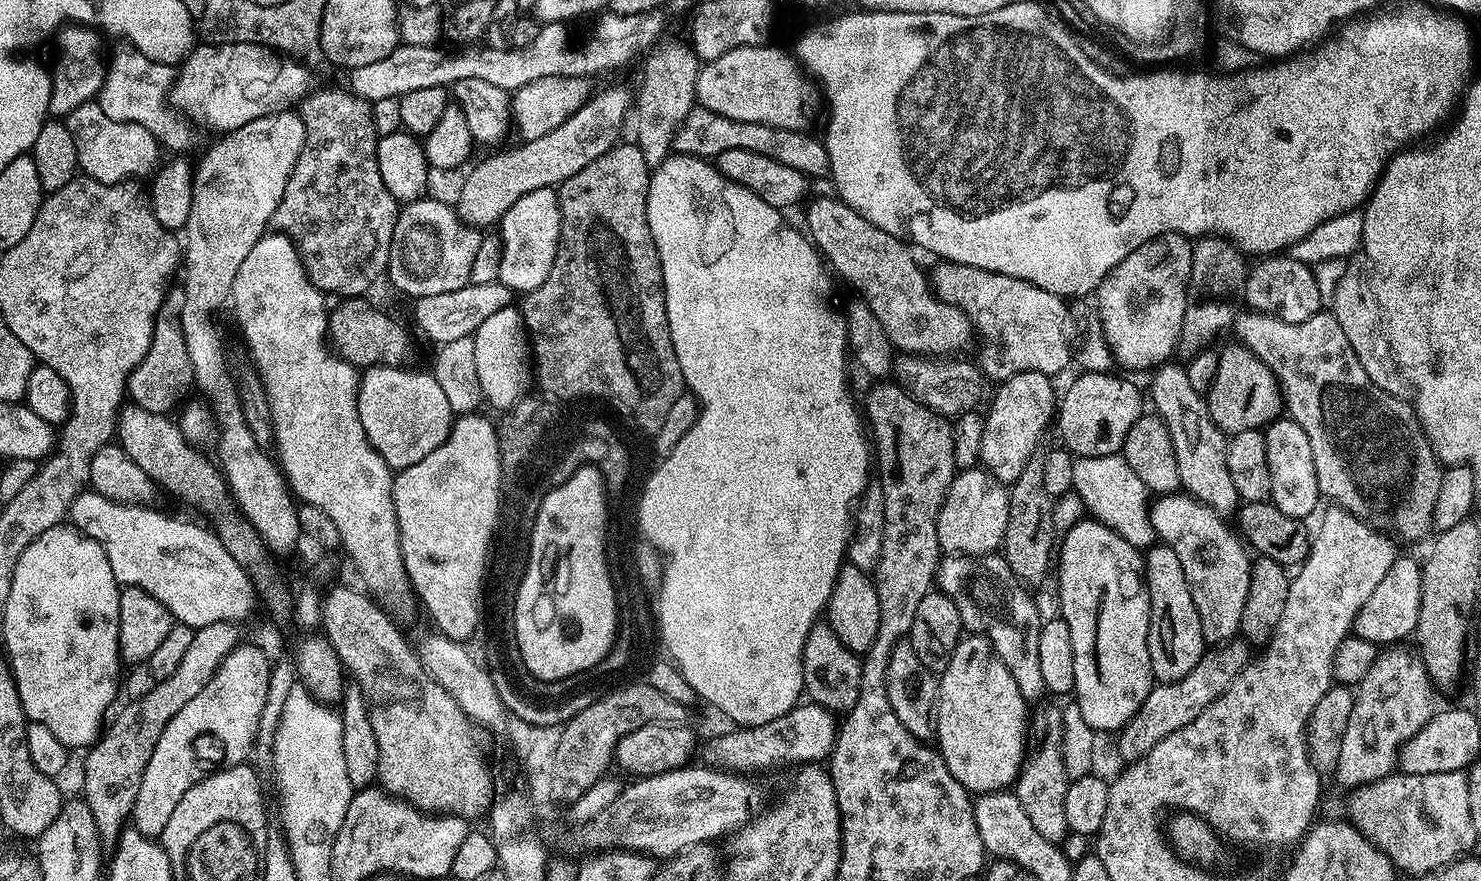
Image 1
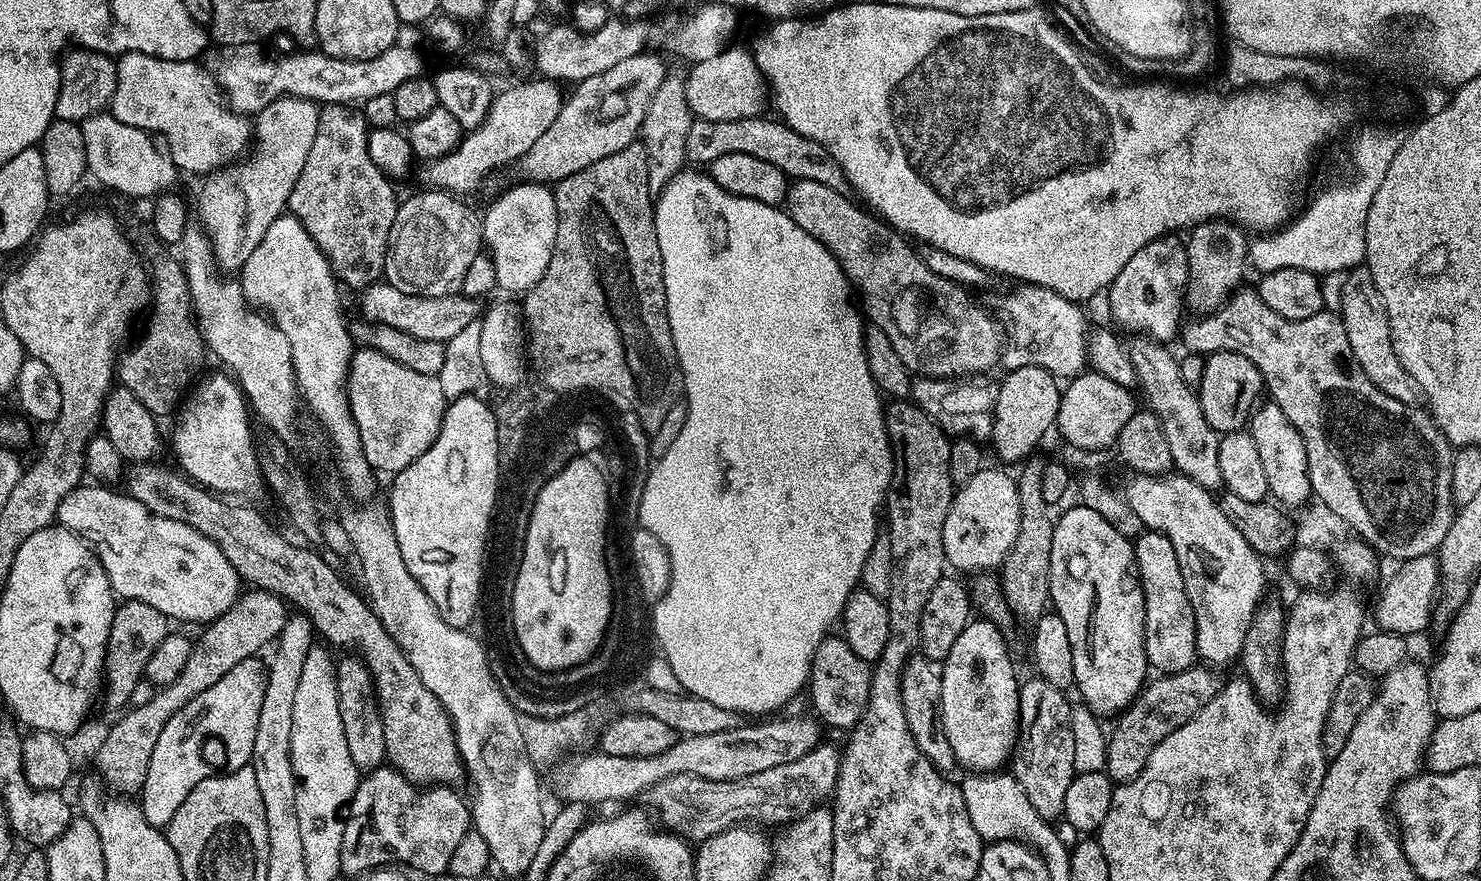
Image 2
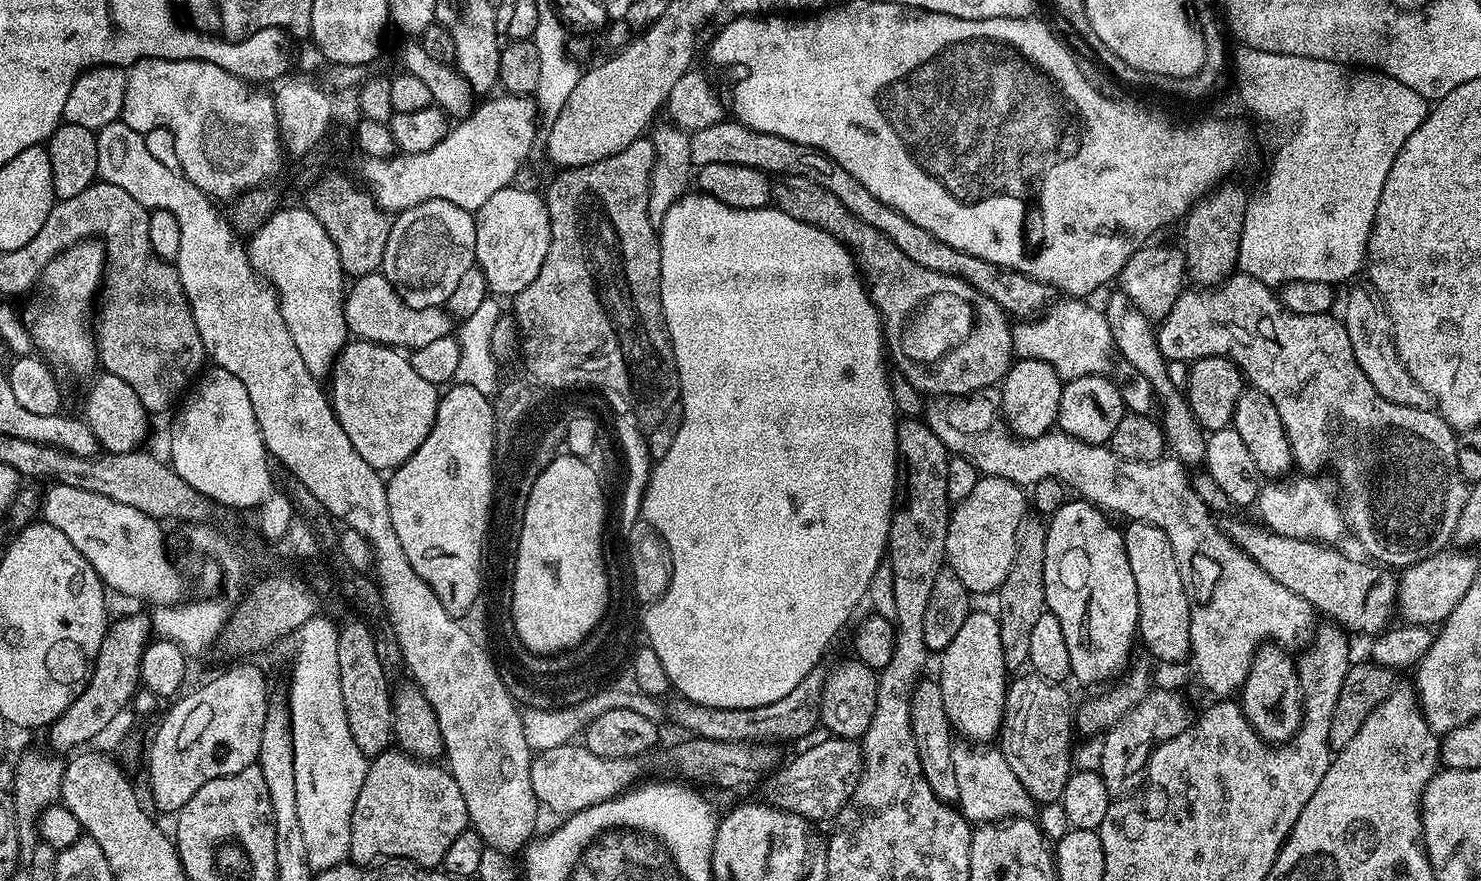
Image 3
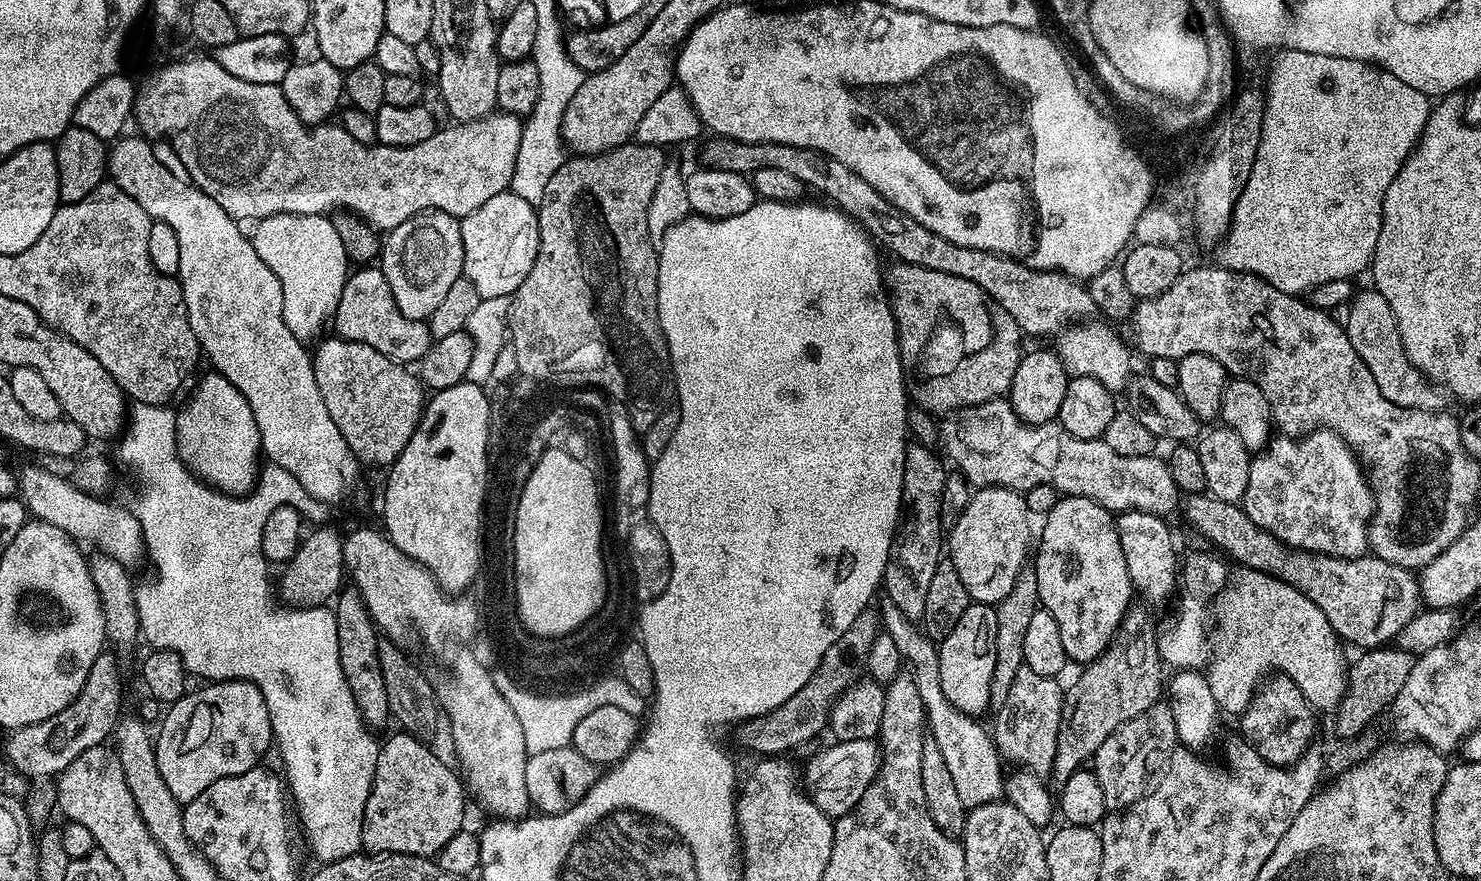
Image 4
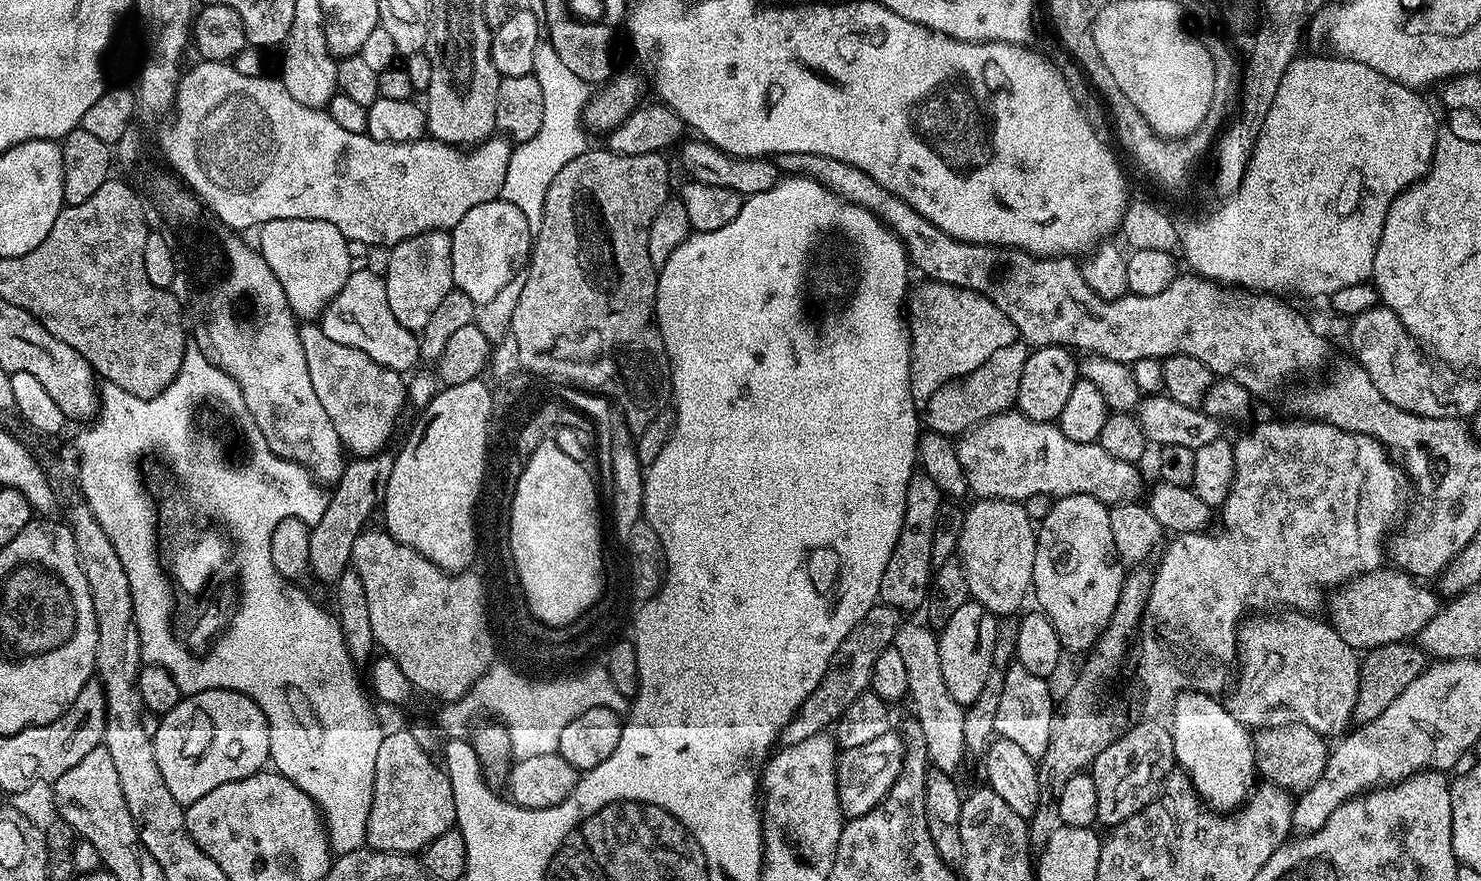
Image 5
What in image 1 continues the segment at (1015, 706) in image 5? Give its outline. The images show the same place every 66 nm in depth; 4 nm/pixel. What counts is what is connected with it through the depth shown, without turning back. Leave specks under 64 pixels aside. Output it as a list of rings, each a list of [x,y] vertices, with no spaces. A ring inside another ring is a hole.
[[[1041,703],[1040,709],[1033,711],[1030,716],[1031,727],[1043,730],[1040,744],[1025,755],[1020,773],[1014,783],[1014,791],[1022,803],[1022,808],[1030,816],[1034,830],[1047,841],[1063,843],[1069,834],[1066,822],[1066,790],[1070,779],[1067,776],[1062,748],[1062,726],[1066,719],[1065,713],[1060,713],[1052,704]]]

